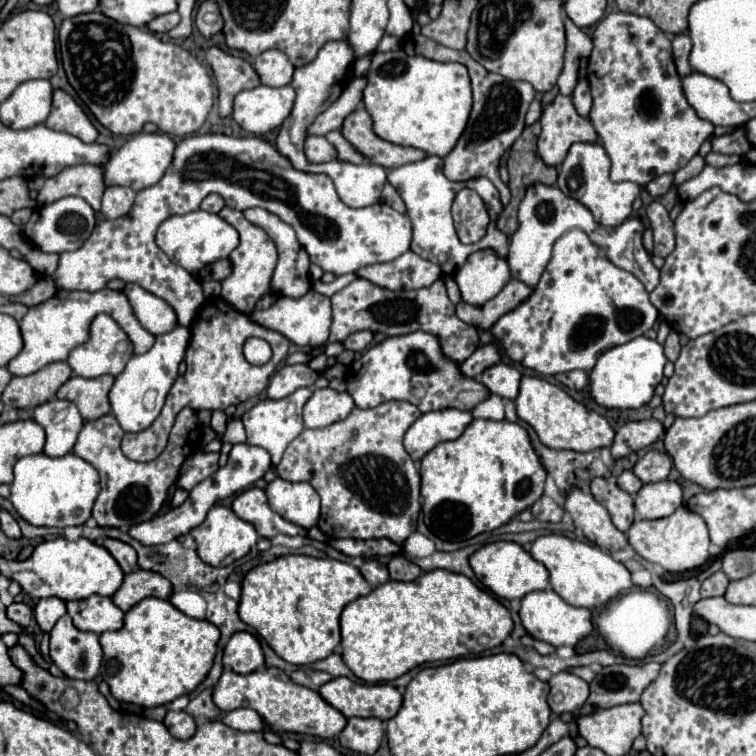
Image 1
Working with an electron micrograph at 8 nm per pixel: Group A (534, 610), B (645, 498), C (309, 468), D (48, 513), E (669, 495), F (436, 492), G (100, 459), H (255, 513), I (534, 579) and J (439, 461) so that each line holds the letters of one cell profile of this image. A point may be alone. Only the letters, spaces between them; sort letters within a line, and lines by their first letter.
A
B E
C
D
F J
G
H
I

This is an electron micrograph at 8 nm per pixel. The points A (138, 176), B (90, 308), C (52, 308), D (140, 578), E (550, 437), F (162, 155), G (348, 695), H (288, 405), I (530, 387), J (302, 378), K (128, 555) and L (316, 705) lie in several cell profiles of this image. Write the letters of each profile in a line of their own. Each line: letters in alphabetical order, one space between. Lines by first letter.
A F
B C
D
E I
G
H
J
K
L

